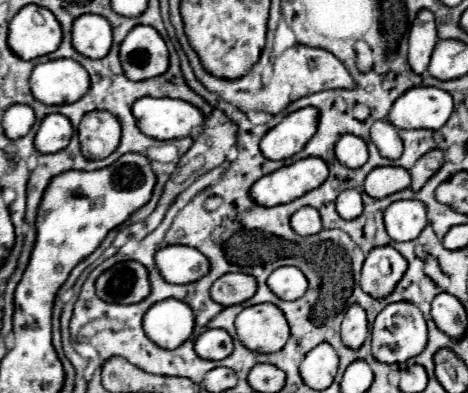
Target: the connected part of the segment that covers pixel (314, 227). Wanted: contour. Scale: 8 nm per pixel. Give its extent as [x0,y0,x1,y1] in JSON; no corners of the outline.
[290,206,322,236]

